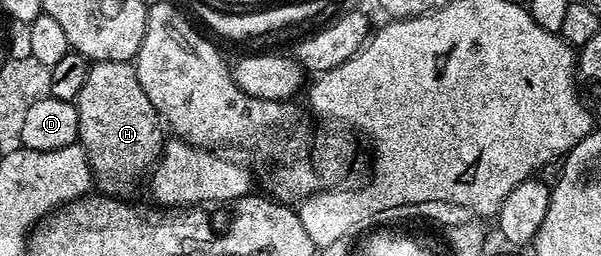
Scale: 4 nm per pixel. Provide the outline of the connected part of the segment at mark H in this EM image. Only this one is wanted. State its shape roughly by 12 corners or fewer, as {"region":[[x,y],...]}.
{"region":[[97,61],[74,99],[91,176],[127,195],[164,126],[131,61]]}

